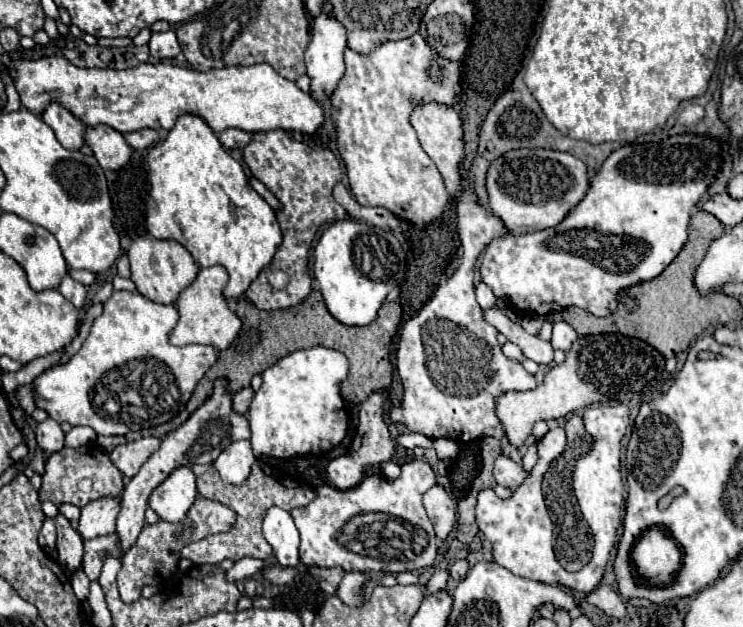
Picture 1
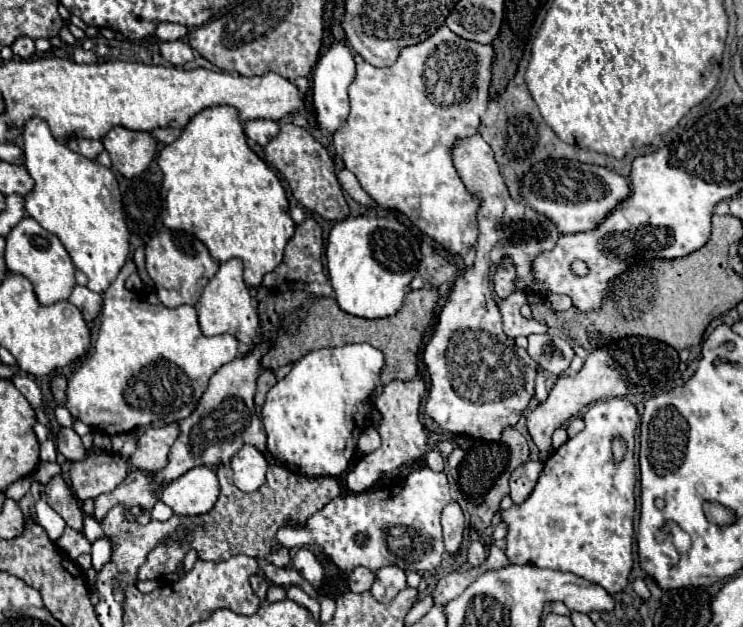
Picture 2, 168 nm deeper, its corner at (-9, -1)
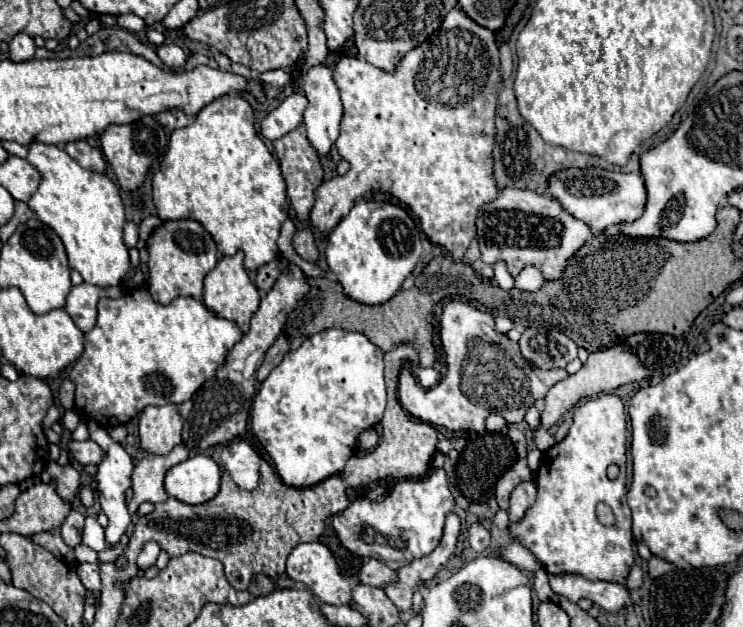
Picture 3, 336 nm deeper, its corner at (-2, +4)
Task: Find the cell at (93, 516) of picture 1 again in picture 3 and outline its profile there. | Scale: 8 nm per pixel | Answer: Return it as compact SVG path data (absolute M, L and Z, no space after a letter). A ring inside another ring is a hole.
M176 445L168 455L146 453L132 469L132 491L140 503L162 503L168 499L164 491L164 475L168 469L188 457L188 447Z

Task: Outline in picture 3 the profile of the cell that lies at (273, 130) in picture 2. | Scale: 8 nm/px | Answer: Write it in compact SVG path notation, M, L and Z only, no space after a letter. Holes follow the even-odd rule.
M294 93L294 95L286 97L272 113L268 113L260 121L262 137L274 141L274 139L286 135L288 131L296 129L298 125L302 125L302 113L304 113L306 105L308 105L308 101L300 93Z

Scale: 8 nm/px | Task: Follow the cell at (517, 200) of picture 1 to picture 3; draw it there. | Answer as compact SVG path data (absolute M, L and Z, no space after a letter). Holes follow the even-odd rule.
M598 167L558 169L558 173L548 181L546 195L554 197L566 213L590 225L592 231L604 231L616 223L638 219L646 203L646 189L640 173L616 173Z

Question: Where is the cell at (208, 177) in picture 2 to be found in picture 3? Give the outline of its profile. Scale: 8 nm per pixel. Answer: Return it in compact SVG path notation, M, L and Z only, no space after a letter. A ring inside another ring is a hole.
M236 95L236 105L206 105L200 109L194 123L184 129L176 129L170 135L168 151L160 161L160 169L153 175L152 189L154 205L162 221L198 221L214 237L222 255L244 251L244 267L248 271L258 271L262 265L270 263L270 259L278 257L276 241L290 207L286 183L280 173L280 165L256 133L254 109L244 97Z

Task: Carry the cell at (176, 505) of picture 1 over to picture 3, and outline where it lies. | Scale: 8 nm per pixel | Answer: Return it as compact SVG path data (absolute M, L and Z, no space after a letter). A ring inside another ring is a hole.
M194 455L174 465L164 479L164 489L170 497L200 505L210 501L220 489L220 467L206 455Z

